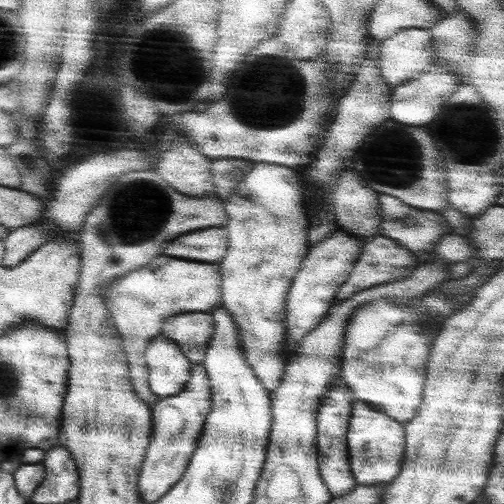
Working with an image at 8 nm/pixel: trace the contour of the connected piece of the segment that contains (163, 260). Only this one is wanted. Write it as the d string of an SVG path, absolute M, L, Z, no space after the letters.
M162 254L159 258L152 260L148 267L143 267L130 275L110 284L106 288L107 308L113 316L119 332L123 335L127 353L129 356L132 372L132 382L142 400L146 400L150 406L158 404L161 396L156 395L151 387L151 368L147 361L147 352L151 342L159 336L164 336L164 326L168 319L174 316L182 316L190 312L212 313L224 305L223 281L224 273L221 263L206 263L200 261L180 260L167 254Z

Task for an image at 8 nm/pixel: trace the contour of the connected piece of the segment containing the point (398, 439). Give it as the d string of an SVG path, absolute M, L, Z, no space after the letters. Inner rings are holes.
M358 402L353 411L350 427L347 432L347 446L351 453L351 470L360 485L394 480L402 470L406 458L405 424L387 416L379 410L372 410L368 404ZM356 414L356 416L354 416Z

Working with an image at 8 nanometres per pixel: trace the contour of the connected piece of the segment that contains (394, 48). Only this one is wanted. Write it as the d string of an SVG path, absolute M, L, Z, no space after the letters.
M406 28L380 42L380 72L388 84L398 86L418 78L432 65L432 38L426 28Z

